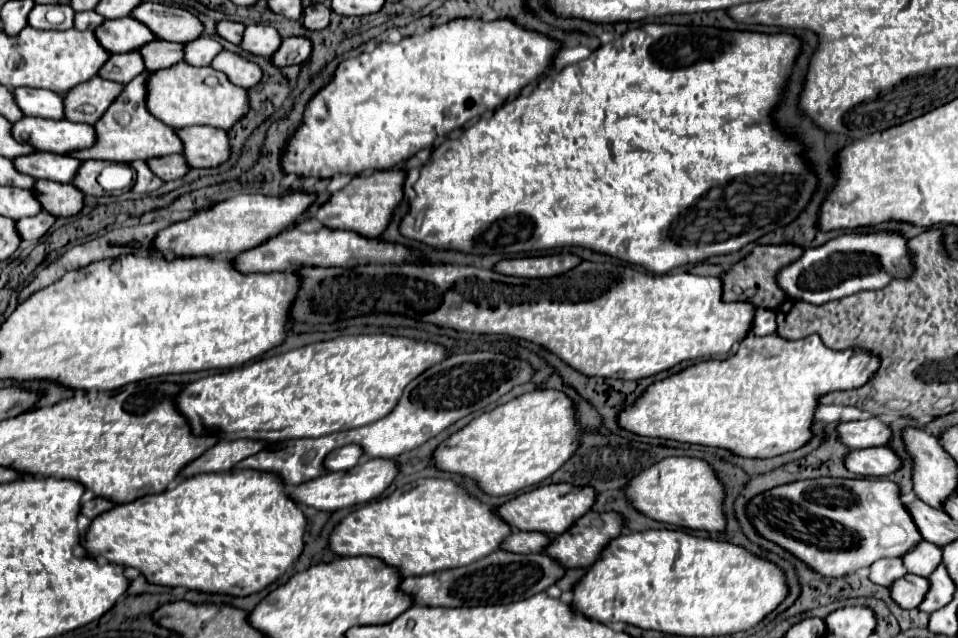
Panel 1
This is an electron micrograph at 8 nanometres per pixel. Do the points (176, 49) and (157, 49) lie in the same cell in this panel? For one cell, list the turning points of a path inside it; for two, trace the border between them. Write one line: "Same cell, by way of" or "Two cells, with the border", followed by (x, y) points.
Same cell, by way of (167, 47)

